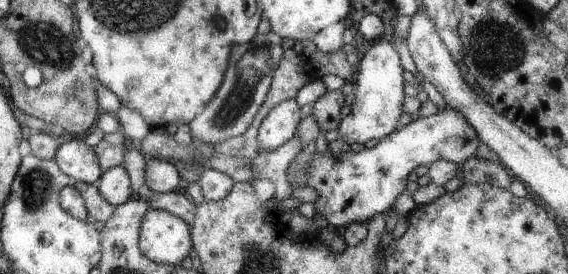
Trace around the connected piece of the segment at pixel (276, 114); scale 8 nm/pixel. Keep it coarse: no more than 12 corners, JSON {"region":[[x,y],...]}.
{"region":[[295,99],[280,102],[258,128],[260,152],[294,137],[302,119]]}

